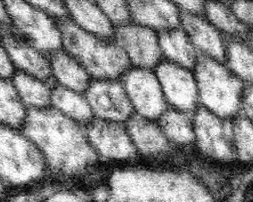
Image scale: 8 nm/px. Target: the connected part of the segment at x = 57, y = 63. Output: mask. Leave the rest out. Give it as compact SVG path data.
M64 49L50 53L49 60L58 83L66 89L84 94L90 87L91 75Z

